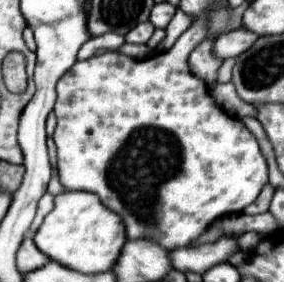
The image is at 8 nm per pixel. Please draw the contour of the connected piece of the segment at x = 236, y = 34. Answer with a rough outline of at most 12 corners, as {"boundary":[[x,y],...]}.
{"boundary":[[245,29],[223,33],[213,43],[221,61],[237,57],[257,41]]}

